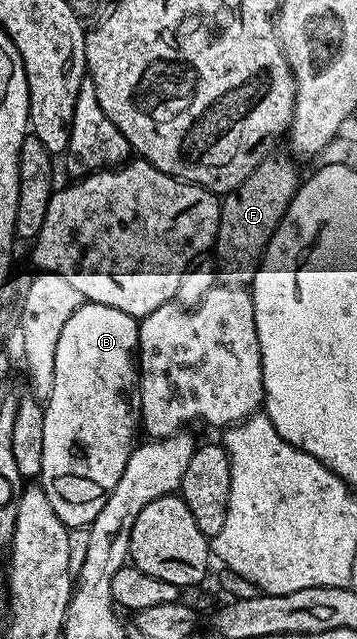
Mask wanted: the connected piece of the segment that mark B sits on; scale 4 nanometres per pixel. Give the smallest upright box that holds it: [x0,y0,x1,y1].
[40,301,142,529]

